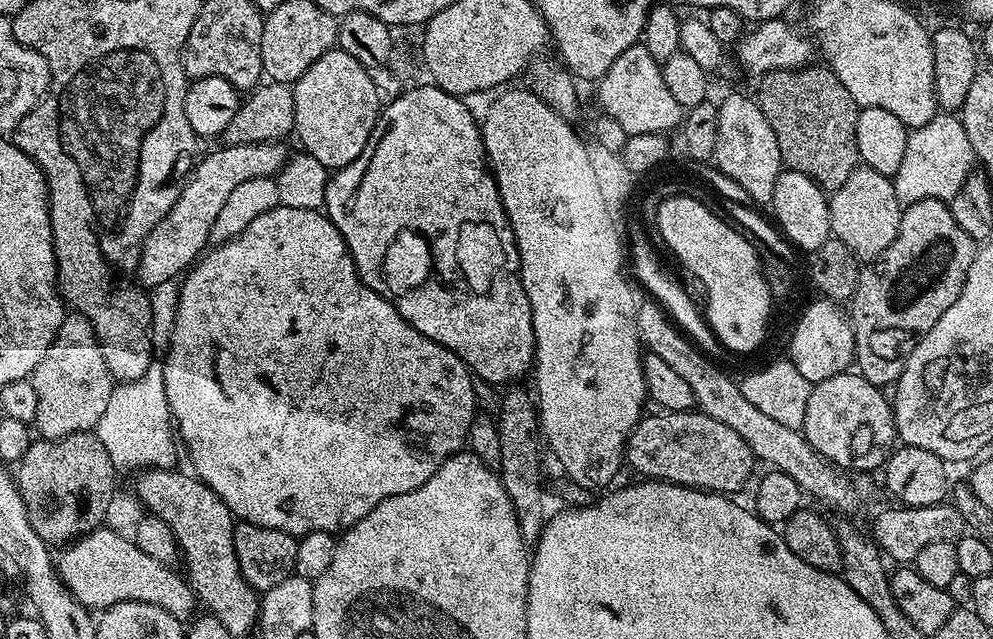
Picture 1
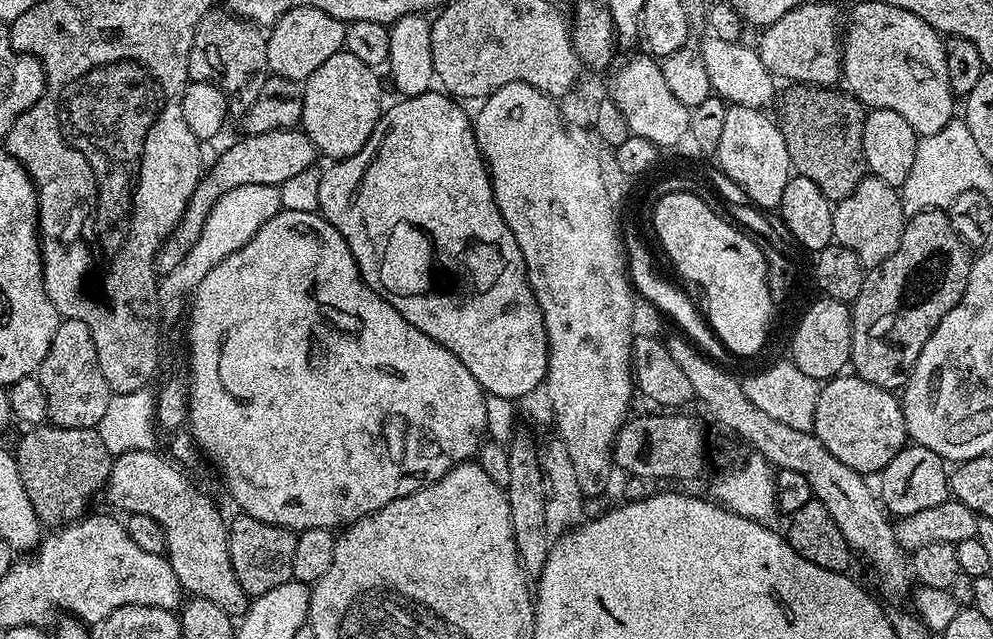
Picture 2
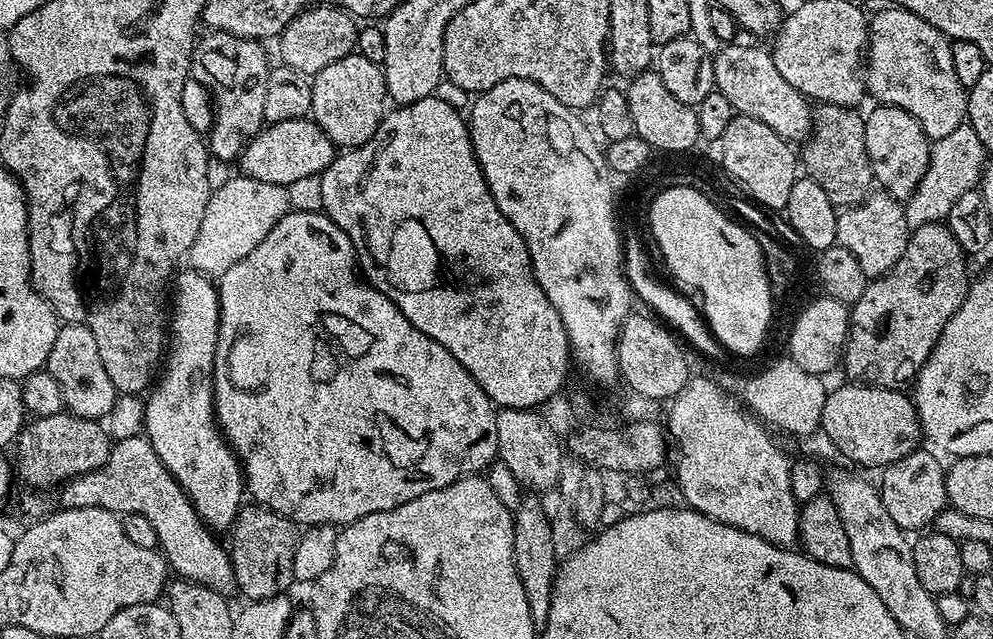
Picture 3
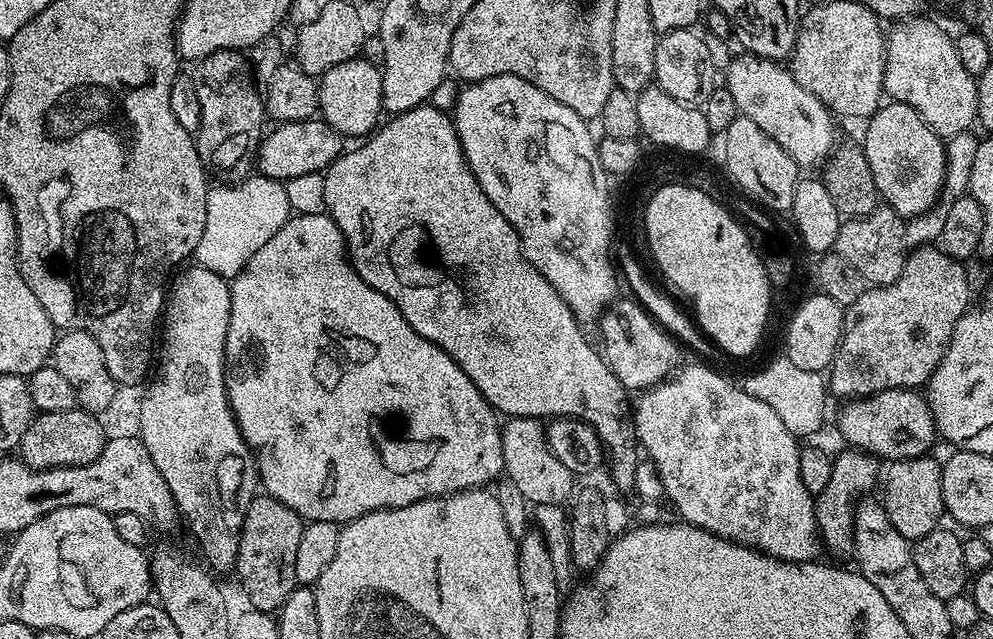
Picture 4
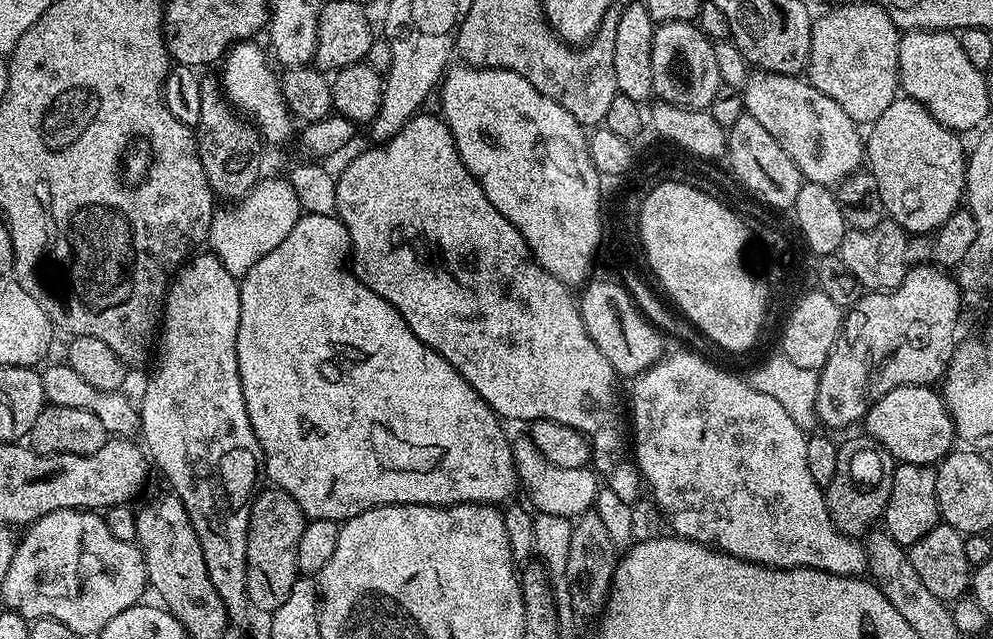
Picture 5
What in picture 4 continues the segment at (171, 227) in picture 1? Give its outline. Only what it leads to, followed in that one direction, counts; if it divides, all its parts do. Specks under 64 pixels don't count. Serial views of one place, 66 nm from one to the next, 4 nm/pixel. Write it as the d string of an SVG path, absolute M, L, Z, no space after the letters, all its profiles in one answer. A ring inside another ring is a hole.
M313 118L310 120L299 120L298 122L283 122L275 125L276 129L269 131L264 139L260 141L260 150L258 153L258 172L261 176L269 176L281 182L287 182L290 179L298 178L300 175L323 173L346 148L346 137L334 126L330 126L322 118Z

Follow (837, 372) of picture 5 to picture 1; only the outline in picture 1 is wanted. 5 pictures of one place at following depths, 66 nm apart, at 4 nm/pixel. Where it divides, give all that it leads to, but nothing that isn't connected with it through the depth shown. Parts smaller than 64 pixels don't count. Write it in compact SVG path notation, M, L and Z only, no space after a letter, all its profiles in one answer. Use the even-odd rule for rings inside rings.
M930 197L914 202L901 211L898 238L894 238L894 242L882 250L877 260L867 265L866 274L858 278L856 293L850 301L850 319L856 331L854 364L861 376L877 386L895 384L900 376L902 362L914 350L920 337L938 322L938 318L962 293L967 271L974 262L977 249L977 241L971 240L966 230L954 222L952 209L945 201Z

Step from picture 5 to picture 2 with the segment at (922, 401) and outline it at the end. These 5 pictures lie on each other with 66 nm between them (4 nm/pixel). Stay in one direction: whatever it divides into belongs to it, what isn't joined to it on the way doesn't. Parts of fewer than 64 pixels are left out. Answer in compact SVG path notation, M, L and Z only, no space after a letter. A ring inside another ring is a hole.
M855 374L834 376L821 387L812 432L830 454L861 474L883 472L890 458L901 452L910 440L901 397Z

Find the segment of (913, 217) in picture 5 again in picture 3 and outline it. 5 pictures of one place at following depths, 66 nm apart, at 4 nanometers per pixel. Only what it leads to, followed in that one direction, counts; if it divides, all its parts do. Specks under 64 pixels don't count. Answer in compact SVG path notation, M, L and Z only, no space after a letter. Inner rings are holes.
M876 106L872 113L864 116L864 133L875 183L898 201L909 200L926 174L931 156L930 141L922 126L906 110Z

